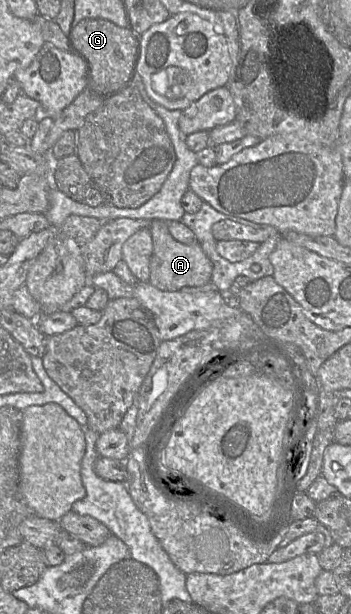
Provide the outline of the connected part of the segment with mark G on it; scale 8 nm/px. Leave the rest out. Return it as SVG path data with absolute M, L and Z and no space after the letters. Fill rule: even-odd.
M83 19L72 27L70 37L74 50L89 64L87 88L107 98L125 86L135 71L139 56L139 36L130 27L120 27L105 19Z

